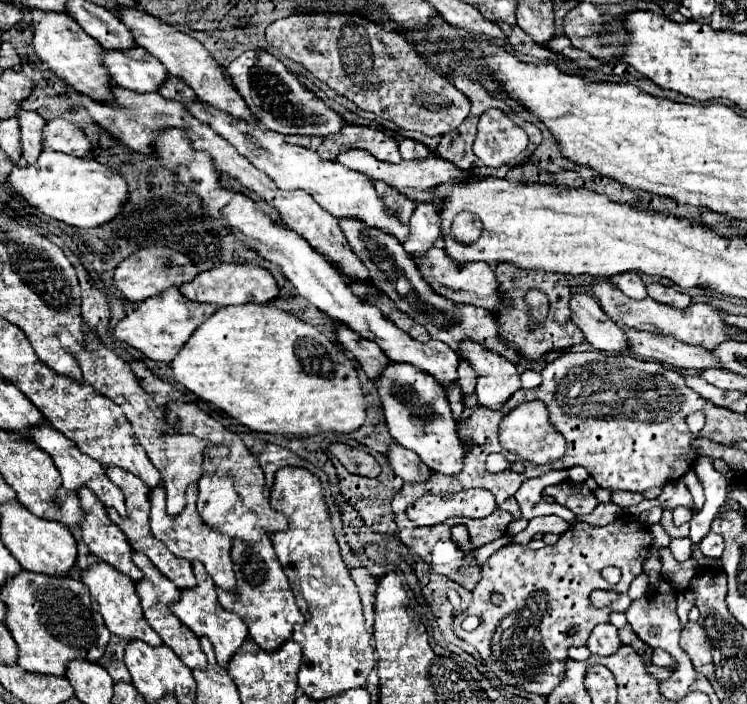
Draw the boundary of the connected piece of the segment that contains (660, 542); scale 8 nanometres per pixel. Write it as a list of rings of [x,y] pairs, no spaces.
[[[660,522],[648,526],[648,532],[650,532],[650,536],[652,536],[652,546],[654,546],[654,548],[666,548],[669,546],[671,538],[666,534]]]

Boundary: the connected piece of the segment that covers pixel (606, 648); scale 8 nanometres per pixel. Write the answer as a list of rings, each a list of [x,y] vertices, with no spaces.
[[[612,624],[596,626],[590,640],[588,640],[588,650],[598,656],[614,654],[620,646],[622,646],[622,642],[618,638],[618,630]]]

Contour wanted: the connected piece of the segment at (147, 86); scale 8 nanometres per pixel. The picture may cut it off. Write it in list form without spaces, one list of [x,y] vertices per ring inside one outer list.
[[[140,46],[128,48],[128,52],[102,50],[102,64],[112,82],[134,92],[156,92],[168,76],[160,60]]]

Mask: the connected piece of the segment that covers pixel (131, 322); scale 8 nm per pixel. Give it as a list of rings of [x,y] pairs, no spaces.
[[[168,288],[156,296],[150,296],[144,302],[138,302],[136,308],[126,314],[114,328],[114,336],[120,342],[126,342],[128,346],[140,350],[150,360],[156,362],[172,362],[172,358],[178,354],[178,350],[184,346],[184,342],[192,336],[192,332],[212,314],[216,312],[216,304],[198,304],[184,298],[178,288]]]

